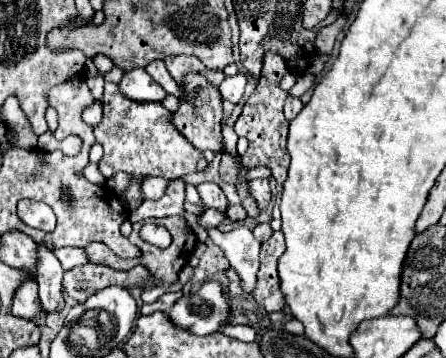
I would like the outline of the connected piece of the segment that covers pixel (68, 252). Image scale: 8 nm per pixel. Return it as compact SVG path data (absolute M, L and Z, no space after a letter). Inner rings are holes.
M63 247L63 249L57 249L55 255L61 261L63 269L67 269L67 271L73 267L79 267L83 263L89 263L85 249L79 249L79 247Z

